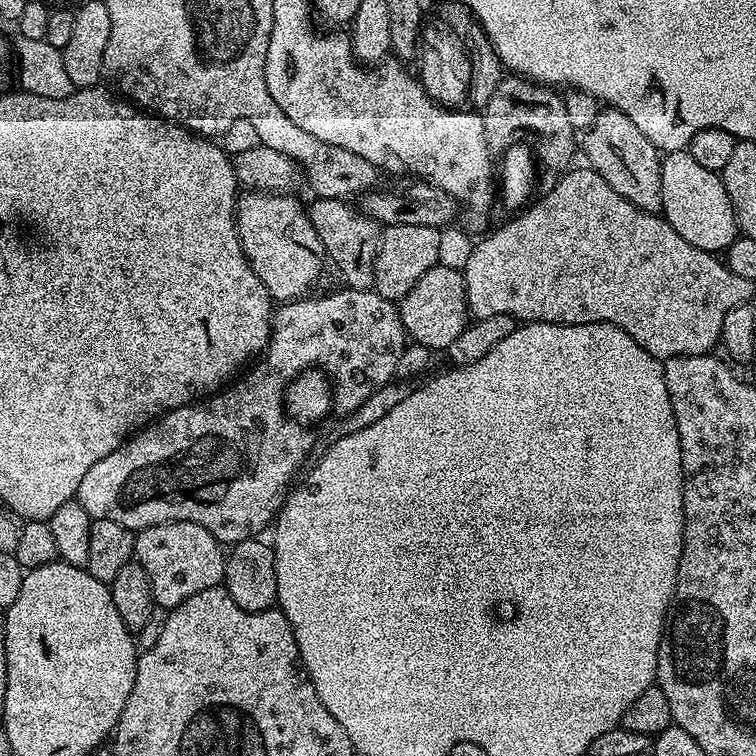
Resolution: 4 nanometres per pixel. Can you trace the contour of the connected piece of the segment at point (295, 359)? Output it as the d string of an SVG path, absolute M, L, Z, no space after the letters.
M340 286L337 292L330 292L326 296L316 295L281 303L275 309L272 318L272 339L269 340L262 359L253 363L235 383L199 402L189 404L187 408L176 408L172 412L164 413L151 424L141 428L139 432L129 436L118 450L106 454L102 462L94 462L94 466L86 470L86 478L82 478L75 495L75 499L79 500L86 514L90 514L93 520L118 522L133 530L169 524L175 520L194 522L210 530L210 534L214 534L214 538L224 546L259 537L263 533L260 531L267 524L269 527L275 521L286 499L286 493L293 483L292 475L299 470L300 463L311 454L312 447L316 444L316 427L327 418L328 411L332 408L332 399L336 396L337 402L340 403L341 417L349 416L354 410L358 410L358 406L362 406L362 402L366 402L366 398L370 398L370 394L374 394L376 388L389 383L396 376L398 358L402 358L406 347L406 333L400 321L397 305L379 296L375 290L354 290L347 286Z

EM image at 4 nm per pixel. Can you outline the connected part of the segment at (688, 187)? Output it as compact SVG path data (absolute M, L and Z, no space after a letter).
M672 150L660 161L662 174L662 206L660 212L665 220L698 250L713 254L723 253L736 241L738 229L734 207L723 185L721 173L706 170L687 150Z

